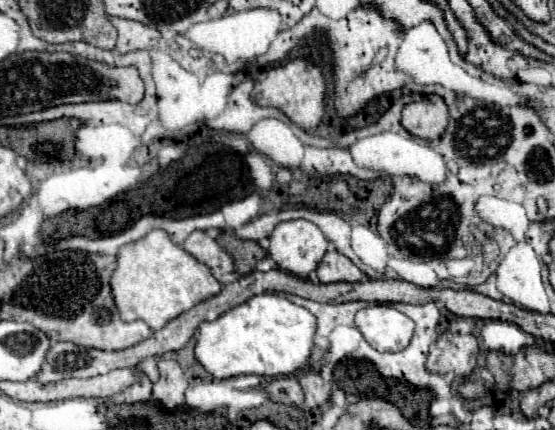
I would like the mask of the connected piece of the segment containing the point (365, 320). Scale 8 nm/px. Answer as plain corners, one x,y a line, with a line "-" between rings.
370,305
356,313
356,327
378,351
404,349
414,333
414,321
392,305

